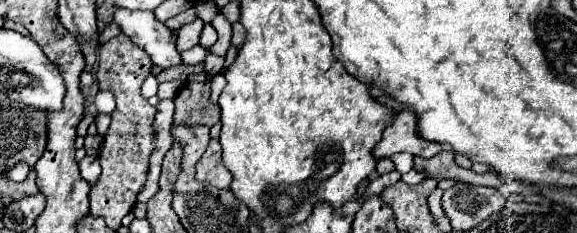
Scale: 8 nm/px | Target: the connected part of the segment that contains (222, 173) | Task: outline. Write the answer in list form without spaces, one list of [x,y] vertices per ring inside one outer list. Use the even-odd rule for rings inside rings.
[[[210,140],[208,150],[196,164],[196,180],[206,182],[214,188],[228,188],[232,182],[232,174],[222,164],[220,144],[216,140]]]

